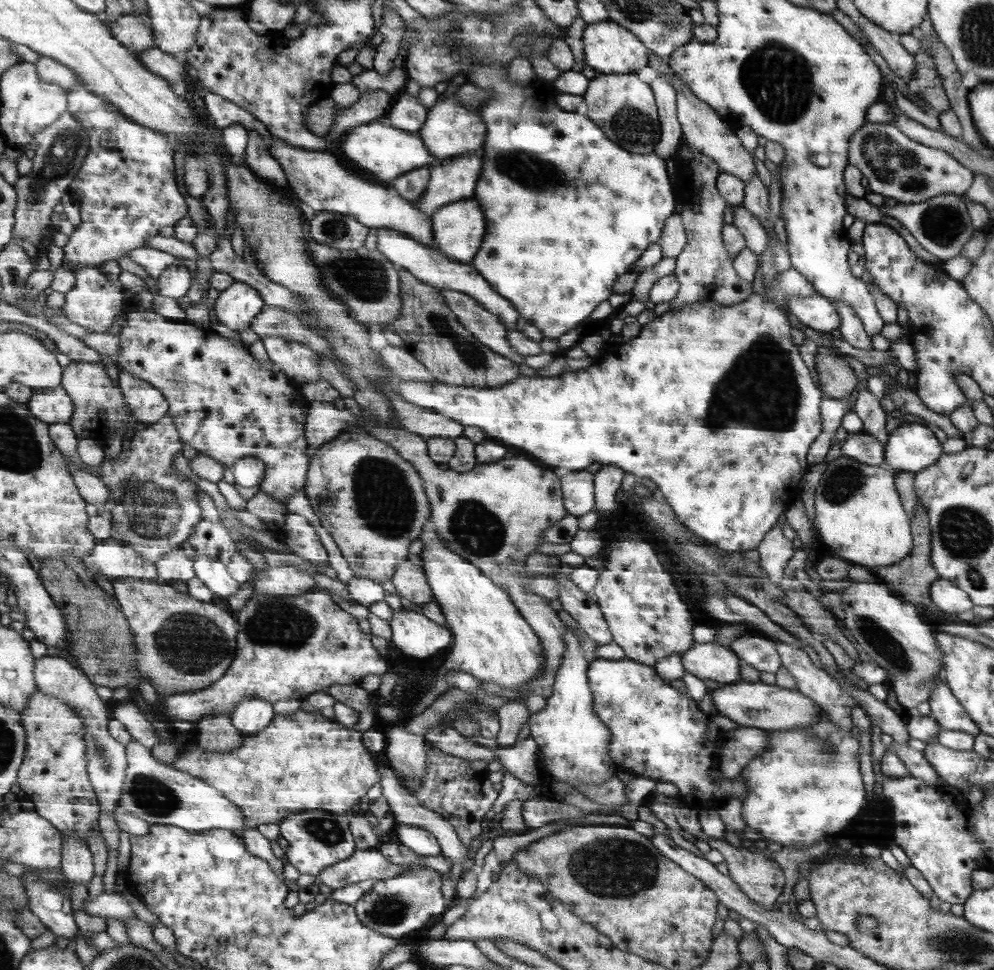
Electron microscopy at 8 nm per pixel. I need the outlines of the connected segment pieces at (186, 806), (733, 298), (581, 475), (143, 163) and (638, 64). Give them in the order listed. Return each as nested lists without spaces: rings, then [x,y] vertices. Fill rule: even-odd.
[[[131,739],[127,744],[128,770],[123,797],[119,802],[121,808],[133,815],[147,820],[149,825],[173,825],[189,832],[208,830],[242,830],[248,828],[245,814],[239,806],[225,798],[221,791],[207,782],[194,778],[191,774],[176,770],[153,757],[152,748]]]
[[[687,147],[677,150],[676,161],[680,169],[676,172],[675,193],[679,195],[685,213],[681,214],[686,234],[685,246],[675,258],[673,275],[677,278],[679,290],[675,299],[669,302],[669,309],[676,311],[695,302],[715,302],[719,306],[738,304],[755,293],[756,284],[739,280],[732,266],[732,258],[725,250],[720,235],[723,223],[723,210],[728,204],[716,189],[716,176],[720,173],[712,158]]]
[[[587,470],[563,471],[561,490],[563,491],[564,507],[569,515],[583,516],[593,510],[593,477],[594,475]]]
[[[85,87],[73,89],[68,93],[68,111],[85,127],[89,134],[89,154],[81,167],[76,180],[72,182],[69,193],[78,198],[81,224],[70,235],[61,269],[75,271],[85,267],[103,266],[109,260],[121,260],[132,250],[148,246],[148,240],[161,234],[165,226],[175,226],[183,217],[187,217],[187,202],[179,190],[179,180],[175,172],[176,152],[173,142],[159,130],[143,126],[123,114],[120,108],[113,106]]]
[[[604,20],[587,24],[582,30],[583,58],[584,65],[590,66],[596,74],[637,74],[645,65],[648,65],[650,50],[634,35],[632,32],[625,30],[618,23]]]

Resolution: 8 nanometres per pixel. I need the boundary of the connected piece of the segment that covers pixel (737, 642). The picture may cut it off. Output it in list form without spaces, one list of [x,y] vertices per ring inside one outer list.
[[[742,634],[730,641],[729,648],[738,660],[743,660],[759,672],[775,674],[782,665],[774,641],[759,634]]]

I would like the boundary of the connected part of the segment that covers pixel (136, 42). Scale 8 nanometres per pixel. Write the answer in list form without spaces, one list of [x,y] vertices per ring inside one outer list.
[[[123,14],[109,26],[113,34],[134,53],[157,46],[153,27],[145,19]]]

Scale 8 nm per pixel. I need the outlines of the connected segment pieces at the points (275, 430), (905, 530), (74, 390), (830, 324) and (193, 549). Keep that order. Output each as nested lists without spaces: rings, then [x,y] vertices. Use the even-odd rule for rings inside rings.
[[[141,310],[125,315],[126,322],[119,334],[122,353],[117,368],[141,377],[167,396],[169,413],[173,415],[181,438],[197,452],[218,460],[232,468],[242,458],[259,458],[266,464],[266,479],[259,489],[269,497],[284,503],[299,490],[303,491],[310,469],[310,443],[304,424],[309,413],[309,400],[303,387],[285,374],[280,366],[261,366],[251,354],[249,346],[237,345],[233,340],[181,321],[171,321],[155,310]]]
[[[840,455],[827,463],[814,489],[817,543],[849,564],[874,570],[903,560],[913,548],[908,516],[898,497],[892,470]]]
[[[71,361],[64,369],[62,386],[67,390],[69,397],[75,404],[76,410],[70,423],[77,433],[77,438],[81,438],[81,440],[92,438],[102,445],[106,445],[109,444],[106,441],[107,438],[113,432],[119,432],[122,435],[123,445],[126,445],[129,439],[128,444],[131,444],[133,435],[147,427],[139,422],[138,418],[131,412],[131,408],[125,402],[125,394],[121,390],[119,381],[113,382],[109,378],[107,365],[101,361]]]
[[[819,295],[815,298],[789,296],[787,311],[801,325],[821,333],[839,330],[841,324],[833,304]]]
[[[201,519],[193,529],[193,536],[183,545],[183,550],[191,560],[197,560],[206,554],[225,565],[231,564],[232,558],[238,553],[237,542],[225,525],[218,525]]]

